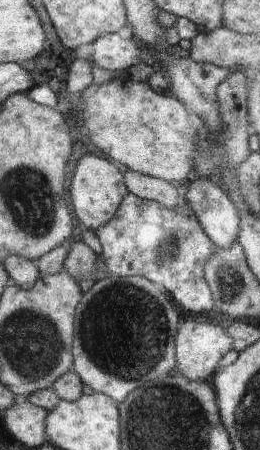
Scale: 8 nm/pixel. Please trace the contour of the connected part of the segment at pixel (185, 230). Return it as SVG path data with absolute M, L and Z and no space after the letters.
M127 193L120 212L97 231L104 247L103 259L111 275L139 276L161 285L173 294L174 300L189 313L209 313L215 309L212 288L205 277L205 265L216 245L209 239L196 213L182 197L175 209L167 209L156 201Z

